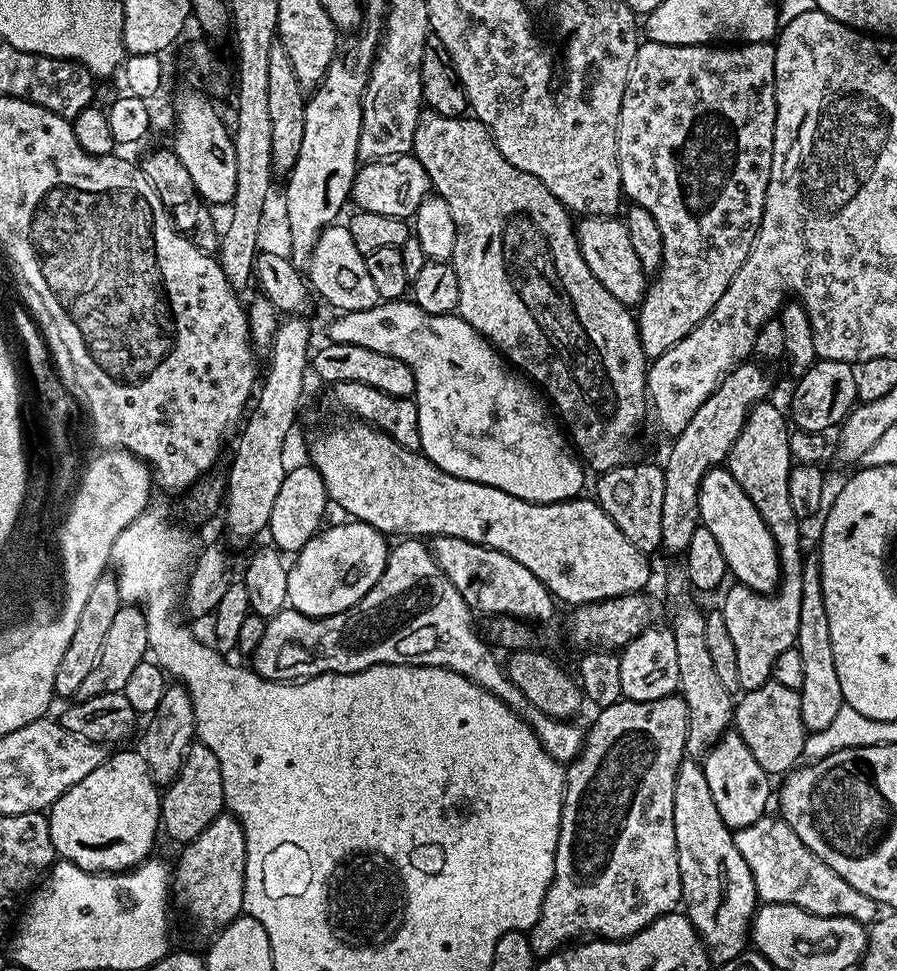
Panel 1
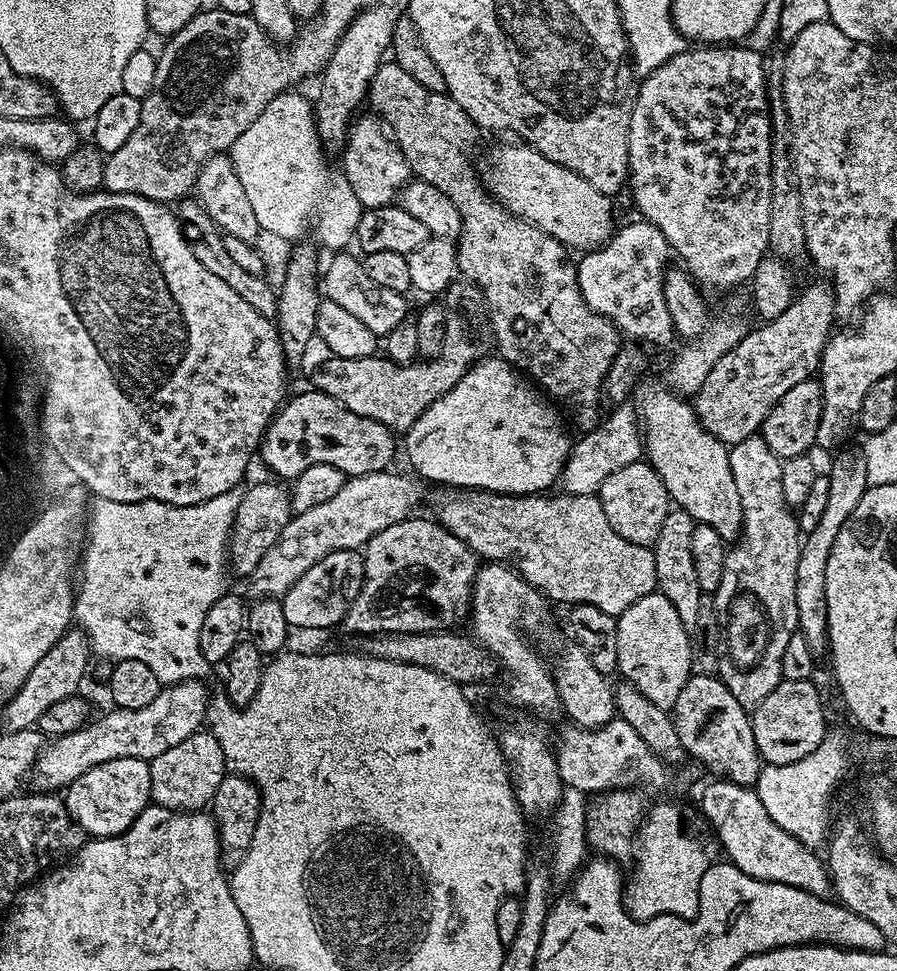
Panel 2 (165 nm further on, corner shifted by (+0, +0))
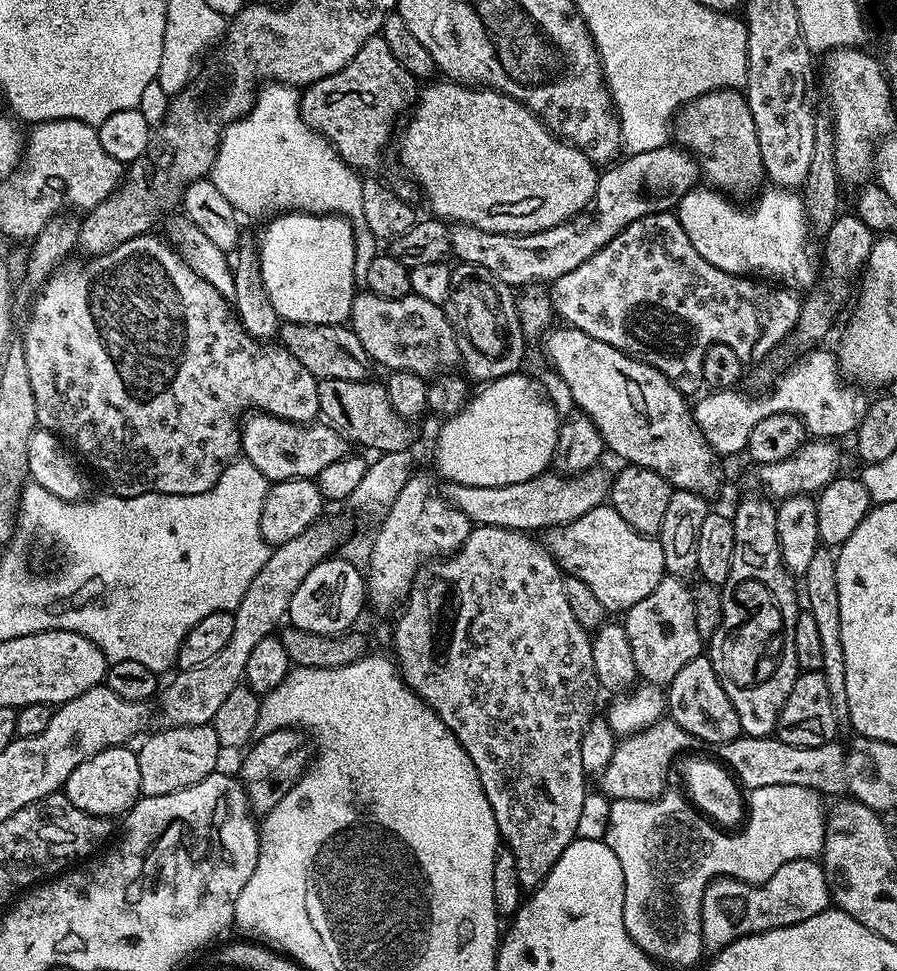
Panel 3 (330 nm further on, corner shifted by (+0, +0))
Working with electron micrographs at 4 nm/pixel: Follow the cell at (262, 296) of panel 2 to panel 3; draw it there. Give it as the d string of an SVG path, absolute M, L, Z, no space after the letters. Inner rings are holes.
M284 322L279 325L278 340L283 348L290 350L290 354L294 354L294 358L298 358L298 362L302 362L302 366L306 366L306 370L310 370L310 374L314 374L319 381L369 379L372 361L349 325Z

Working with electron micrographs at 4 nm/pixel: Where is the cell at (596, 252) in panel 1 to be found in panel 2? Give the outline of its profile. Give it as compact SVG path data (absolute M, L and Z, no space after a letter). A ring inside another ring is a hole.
M512 143L516 144L500 144L493 150L492 169L489 170L488 176L486 172L487 187L498 203L503 204L507 212L513 212L518 218L538 226L569 250L577 248L577 253L583 254L607 244L618 224L618 221L612 217L613 197L594 190L594 186L590 186L586 178L574 174L574 170L558 162L550 162L550 158L538 154L538 150L534 150L531 144Z

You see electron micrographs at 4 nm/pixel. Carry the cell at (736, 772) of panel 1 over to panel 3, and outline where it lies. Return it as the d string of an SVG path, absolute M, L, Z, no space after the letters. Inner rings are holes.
M707 655L695 656L686 662L686 666L682 666L682 670L678 670L678 674L674 674L674 678L666 685L666 697L667 715L694 738L702 738L706 742L730 742L741 735L738 710L734 710L734 702L726 698L726 690L722 690L722 682L718 682L718 674L714 674L714 666Z

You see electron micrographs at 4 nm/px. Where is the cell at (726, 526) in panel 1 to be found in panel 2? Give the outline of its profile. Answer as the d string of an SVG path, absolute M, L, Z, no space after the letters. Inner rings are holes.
M663 383L652 384L640 396L638 416L642 421L642 439L644 456L647 463L662 478L668 491L669 501L686 514L690 514L698 524L714 526L718 534L722 534L725 542L735 542L740 538L742 522L742 502L738 499L738 486L734 486L734 474L730 474L729 445L722 443L714 434L710 434L702 426L696 416L696 409L685 397L675 393Z

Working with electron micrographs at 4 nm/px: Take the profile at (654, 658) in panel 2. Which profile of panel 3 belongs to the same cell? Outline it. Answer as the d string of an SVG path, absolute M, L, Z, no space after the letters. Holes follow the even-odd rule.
M679 577L665 578L642 602L623 613L622 623L630 637L630 651L634 653L637 673L647 683L666 686L695 656L701 655L702 641L698 622L694 622L694 598L691 587Z

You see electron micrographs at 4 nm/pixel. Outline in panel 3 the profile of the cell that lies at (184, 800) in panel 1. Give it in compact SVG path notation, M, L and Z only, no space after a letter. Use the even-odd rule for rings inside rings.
M211 724L167 727L154 733L136 752L141 796L174 794L174 790L194 786L217 771L222 747Z

